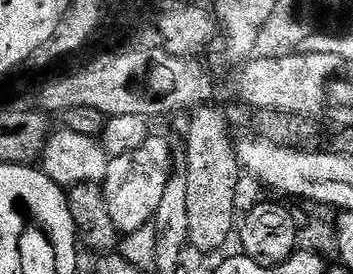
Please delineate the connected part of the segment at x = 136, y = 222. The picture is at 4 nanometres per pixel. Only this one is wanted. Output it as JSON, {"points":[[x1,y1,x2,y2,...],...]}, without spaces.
{"points":[[156,134,149,135,138,150,109,159,102,187,106,206,110,206,110,218,114,218,114,226,121,234,142,230,142,226,155,221,158,205,162,203,162,193,166,191,166,182,170,182,173,175,172,148]]}

